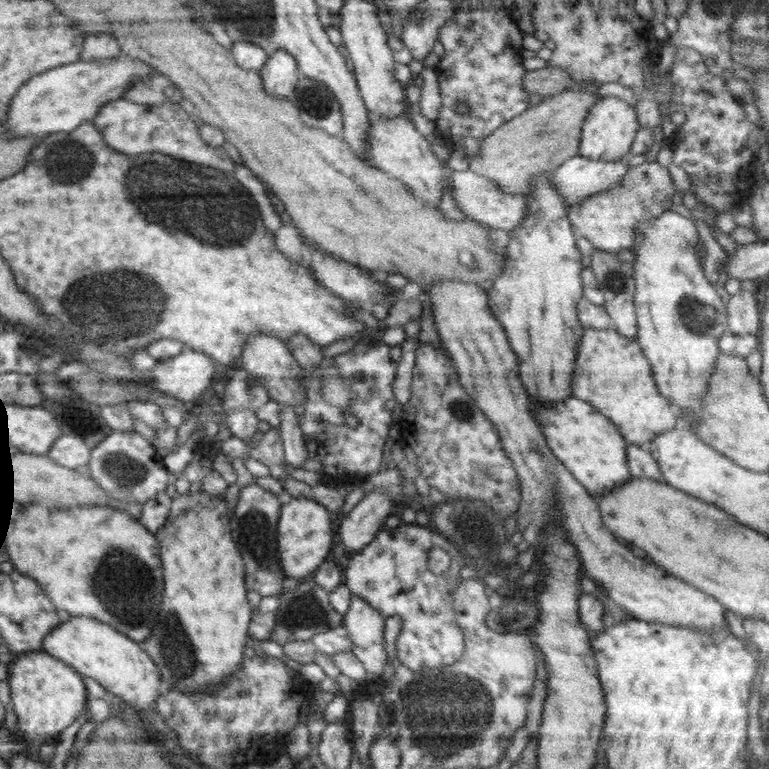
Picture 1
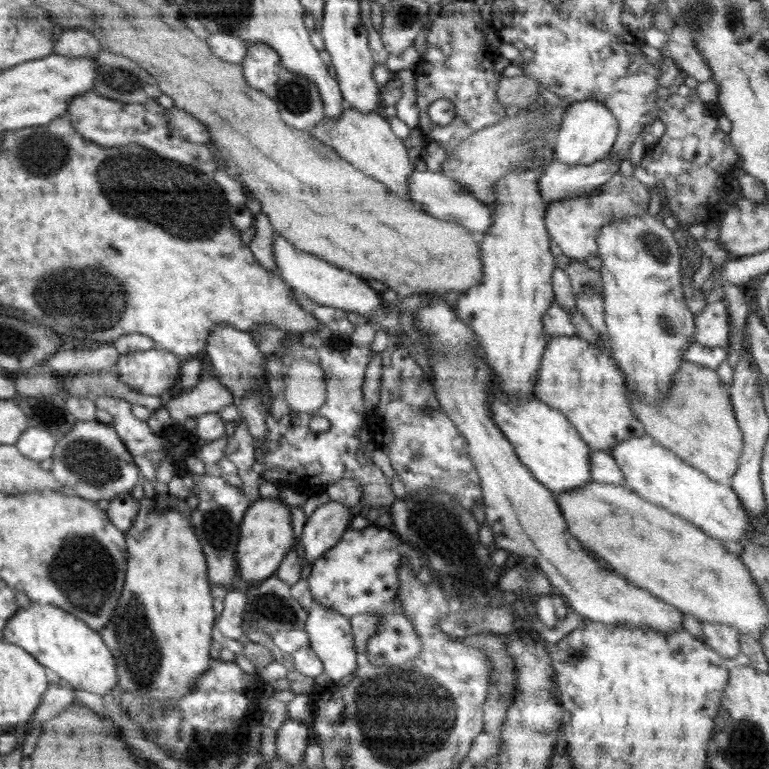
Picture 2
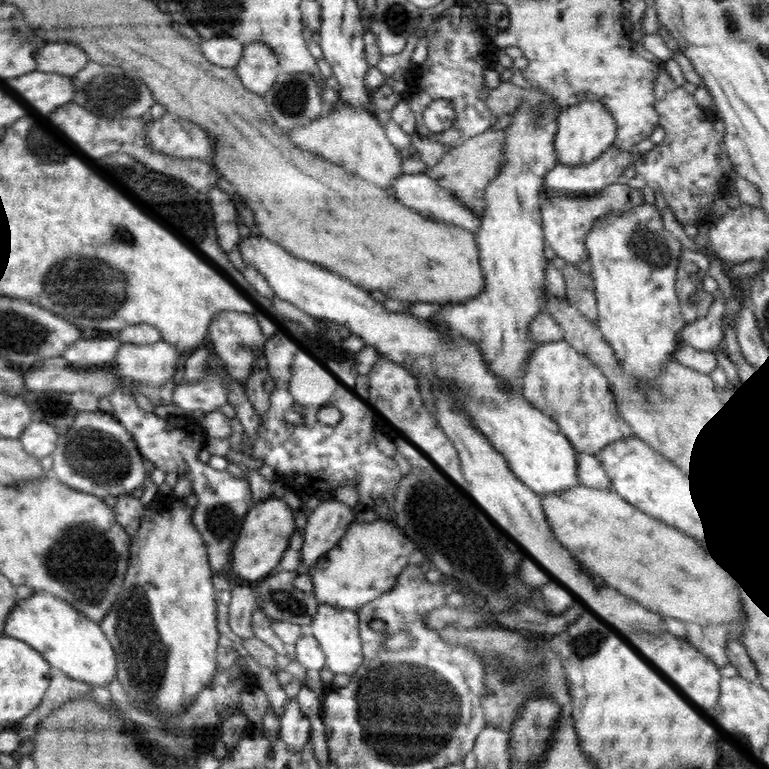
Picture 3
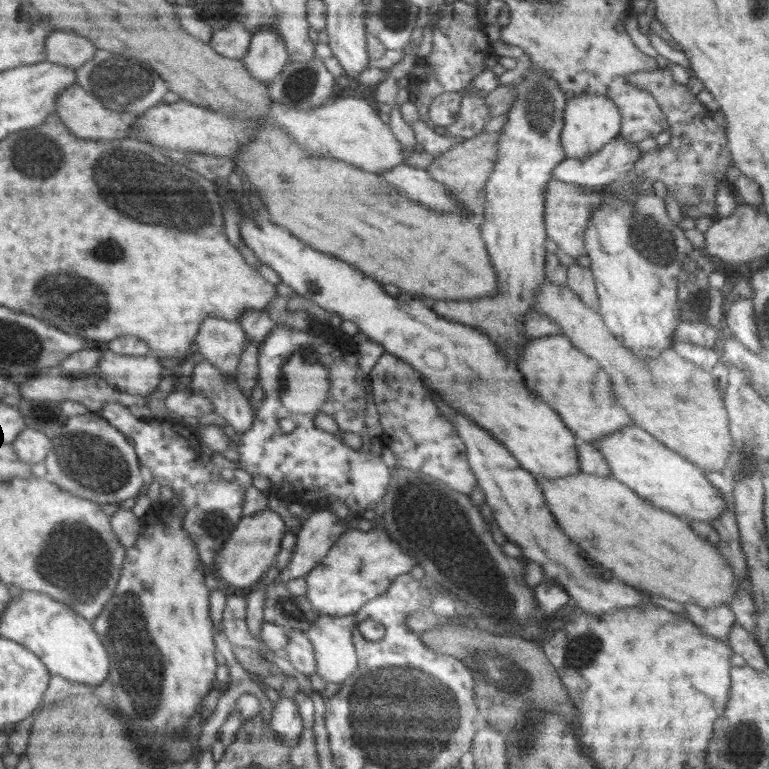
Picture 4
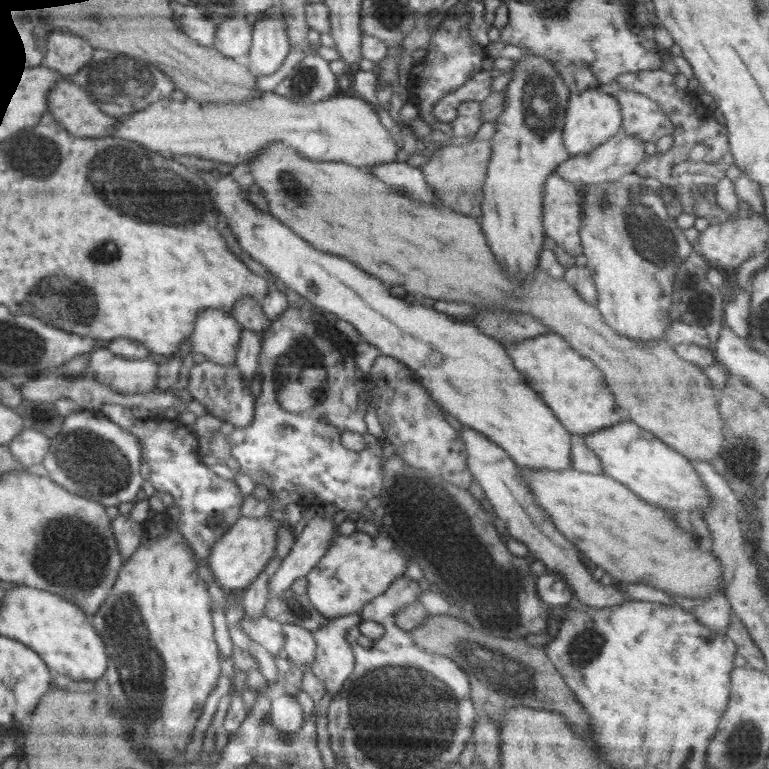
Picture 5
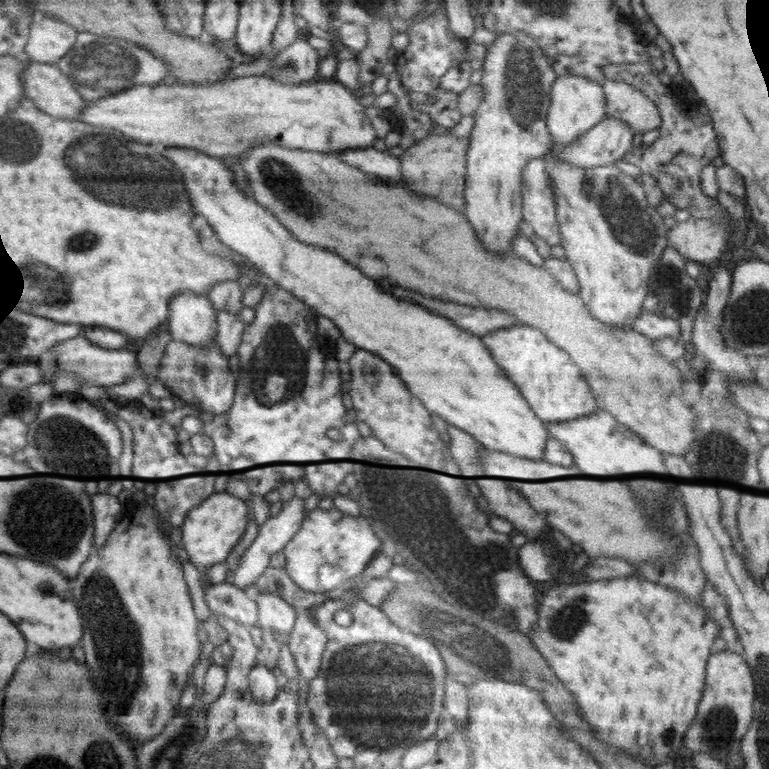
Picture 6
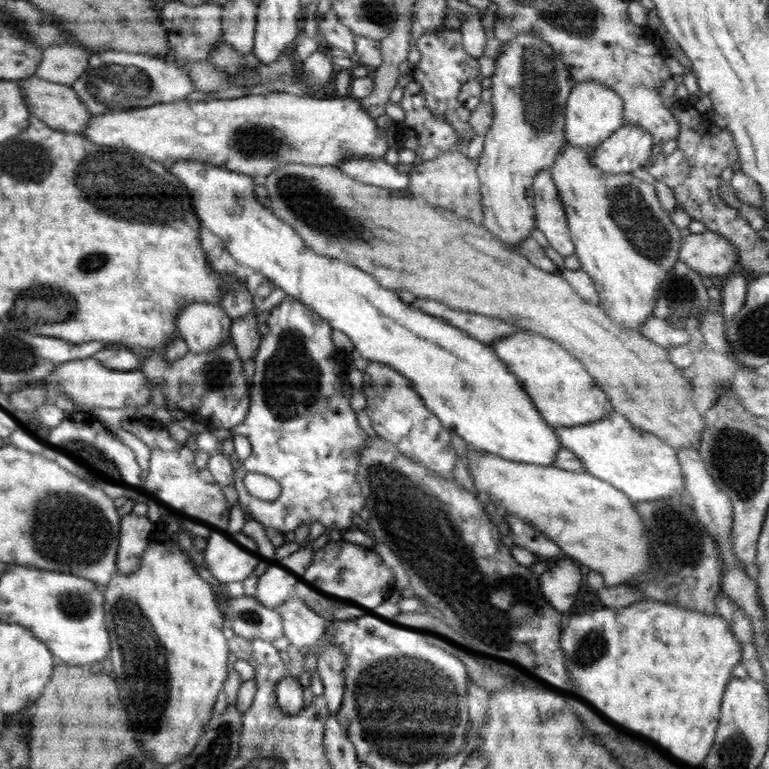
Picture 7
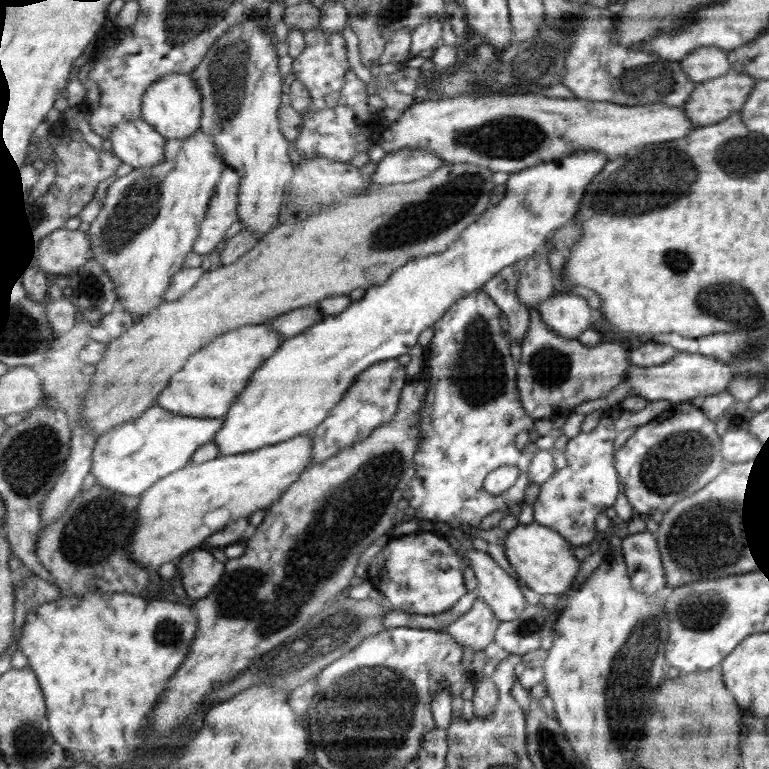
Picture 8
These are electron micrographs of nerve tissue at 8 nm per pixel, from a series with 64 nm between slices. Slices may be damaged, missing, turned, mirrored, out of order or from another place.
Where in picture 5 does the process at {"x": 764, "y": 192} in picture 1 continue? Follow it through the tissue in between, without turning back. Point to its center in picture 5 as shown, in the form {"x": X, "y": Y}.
{"x": 729, "y": 245}

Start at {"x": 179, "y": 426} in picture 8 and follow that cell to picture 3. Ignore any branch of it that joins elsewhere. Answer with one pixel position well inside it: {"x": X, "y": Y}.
{"x": 641, "y": 476}

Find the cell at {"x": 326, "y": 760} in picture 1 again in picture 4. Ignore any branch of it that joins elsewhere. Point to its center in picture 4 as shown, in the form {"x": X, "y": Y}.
{"x": 286, "y": 721}

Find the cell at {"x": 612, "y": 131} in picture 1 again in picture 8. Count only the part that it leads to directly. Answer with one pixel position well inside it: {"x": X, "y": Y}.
{"x": 171, "y": 106}

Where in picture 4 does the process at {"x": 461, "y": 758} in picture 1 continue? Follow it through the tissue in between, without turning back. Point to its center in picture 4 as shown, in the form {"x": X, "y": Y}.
{"x": 407, "y": 712}

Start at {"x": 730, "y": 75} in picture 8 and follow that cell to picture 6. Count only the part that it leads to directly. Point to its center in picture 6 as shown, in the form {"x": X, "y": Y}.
{"x": 50, "y": 91}

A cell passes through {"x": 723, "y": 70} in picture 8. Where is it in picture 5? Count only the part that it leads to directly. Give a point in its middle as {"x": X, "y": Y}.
{"x": 65, "y": 54}

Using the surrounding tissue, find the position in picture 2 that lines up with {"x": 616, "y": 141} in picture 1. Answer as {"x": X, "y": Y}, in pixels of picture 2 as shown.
{"x": 593, "y": 149}

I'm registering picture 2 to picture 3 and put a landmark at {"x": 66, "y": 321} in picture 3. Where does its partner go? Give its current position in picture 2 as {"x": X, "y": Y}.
{"x": 57, "y": 331}

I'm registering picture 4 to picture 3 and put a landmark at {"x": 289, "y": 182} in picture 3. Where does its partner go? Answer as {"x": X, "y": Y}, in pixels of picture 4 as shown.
{"x": 296, "y": 174}

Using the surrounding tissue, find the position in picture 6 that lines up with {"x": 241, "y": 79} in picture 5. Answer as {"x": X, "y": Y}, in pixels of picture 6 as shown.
{"x": 225, "y": 65}

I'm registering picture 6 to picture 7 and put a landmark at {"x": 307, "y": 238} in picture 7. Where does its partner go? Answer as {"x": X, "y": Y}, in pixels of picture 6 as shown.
{"x": 291, "y": 224}

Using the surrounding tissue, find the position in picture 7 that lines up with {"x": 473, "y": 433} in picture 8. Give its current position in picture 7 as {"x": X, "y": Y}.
{"x": 291, "y": 440}

